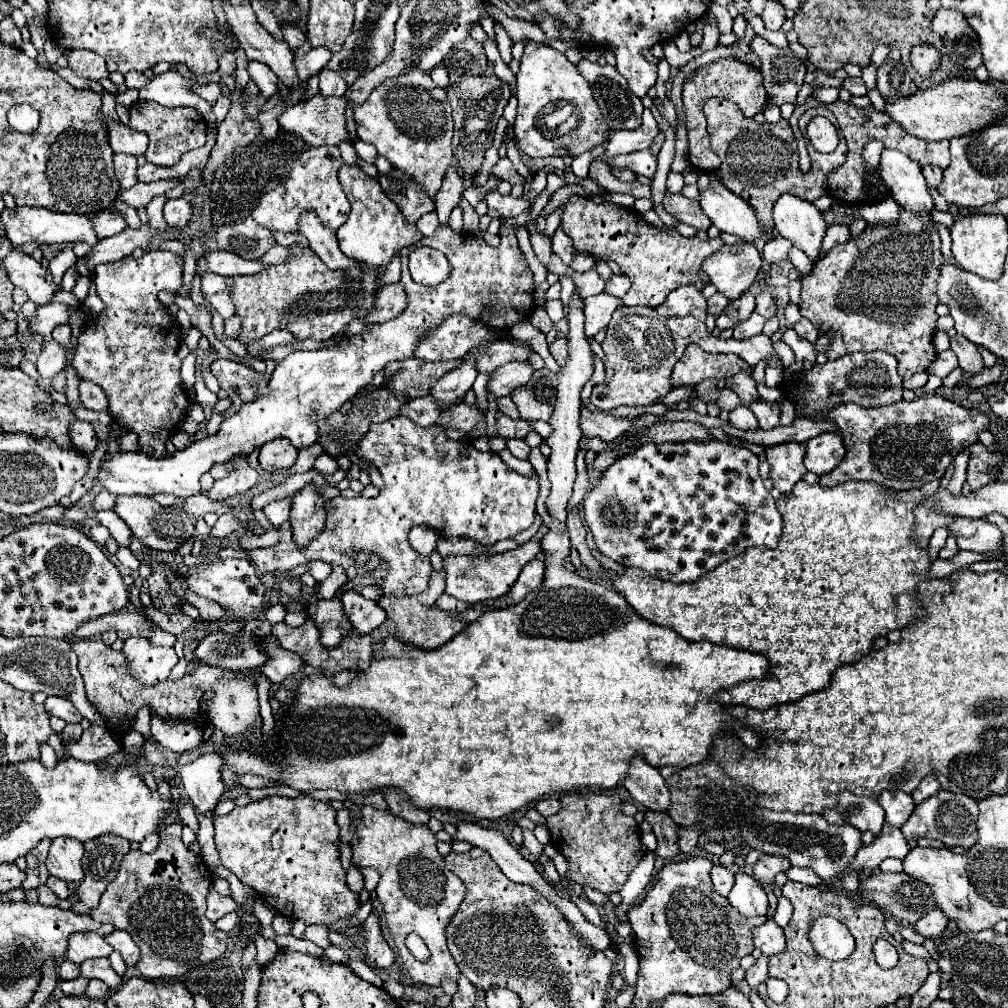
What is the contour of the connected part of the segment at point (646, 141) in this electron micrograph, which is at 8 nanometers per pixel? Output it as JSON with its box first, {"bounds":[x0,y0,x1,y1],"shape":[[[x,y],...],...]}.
{"bounds":[595,110,657,166],"shape":[[[645,110],[643,112],[643,122],[637,130],[613,130],[609,142],[607,142],[607,148],[605,152],[595,158],[597,162],[605,162],[607,166],[611,166],[613,158],[621,156],[621,154],[627,154],[627,152],[635,152],[639,148],[649,148],[655,134],[657,134],[657,122],[651,114],[651,110]]]}

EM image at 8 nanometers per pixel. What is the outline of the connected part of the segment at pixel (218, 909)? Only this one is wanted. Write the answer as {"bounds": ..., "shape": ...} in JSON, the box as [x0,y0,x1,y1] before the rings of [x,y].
{"bounds":[207,890,239,922],"shape":[[[211,890],[209,896],[207,896],[207,918],[211,922],[217,922],[219,918],[223,918],[225,914],[229,914],[229,912],[233,912],[237,908],[239,906],[235,904],[235,900],[231,896],[223,896],[223,894],[215,892],[215,890]]]}

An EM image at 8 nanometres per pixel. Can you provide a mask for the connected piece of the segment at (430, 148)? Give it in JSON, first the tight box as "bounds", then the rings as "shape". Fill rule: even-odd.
{"bounds":[355,72,453,196],"shape":[[[409,72],[407,76],[399,76],[395,80],[385,80],[383,84],[379,84],[379,88],[375,88],[371,92],[371,96],[367,98],[365,104],[361,104],[355,110],[355,122],[357,122],[357,138],[363,142],[369,142],[377,148],[377,152],[381,156],[385,156],[395,168],[407,172],[409,176],[413,176],[415,180],[419,180],[419,184],[423,184],[427,188],[427,194],[435,196],[441,180],[445,176],[445,170],[451,164],[451,156],[453,156],[453,146],[451,146],[451,138],[453,138],[453,120],[451,120],[451,106],[447,104],[447,94],[443,88],[437,88],[429,74],[425,72]]]}

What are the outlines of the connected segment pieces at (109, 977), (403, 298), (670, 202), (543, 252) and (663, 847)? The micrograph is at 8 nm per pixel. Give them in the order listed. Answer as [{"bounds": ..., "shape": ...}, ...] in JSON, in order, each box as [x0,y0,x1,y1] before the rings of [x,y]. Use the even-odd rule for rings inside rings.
[{"bounds":[81,958,121,988],"shape":[[[93,958],[93,960],[87,960],[81,964],[81,976],[83,978],[97,978],[97,980],[103,980],[109,988],[117,988],[121,984],[121,976],[117,976],[109,964],[107,958]]]},{"bounds":[367,282,407,324],"shape":[[[401,282],[387,284],[383,290],[379,290],[379,296],[375,298],[375,308],[367,316],[367,324],[387,322],[397,318],[407,308],[407,292]]]},{"bounds":[663,192,711,230],"shape":[[[665,192],[663,208],[671,216],[675,216],[679,222],[689,224],[689,226],[693,226],[697,230],[707,230],[711,226],[711,220],[707,220],[707,216],[703,214],[703,210],[697,204],[697,200],[689,200],[683,194]]]},{"bounds":[531,232,551,266],"shape":[[[537,232],[537,234],[531,234],[531,246],[533,246],[539,262],[543,266],[547,266],[551,260],[551,240],[545,234]]]},{"bounds":[645,812,683,862],"shape":[[[645,812],[645,820],[653,826],[657,836],[655,854],[667,862],[677,862],[683,858],[679,850],[679,826],[669,818],[667,812]]]}]

